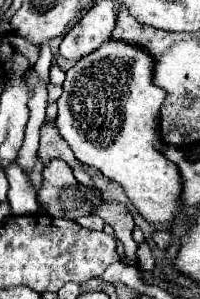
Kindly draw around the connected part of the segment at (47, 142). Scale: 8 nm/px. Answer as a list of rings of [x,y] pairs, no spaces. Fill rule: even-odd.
[[[46,120],[46,122],[42,124],[42,128],[40,128],[40,150],[38,150],[38,154],[40,154],[42,164],[50,162],[52,158],[64,160],[64,162],[72,168],[76,180],[82,182],[82,186],[88,186],[92,192],[96,190],[96,184],[94,184],[92,176],[84,170],[84,164],[80,164],[80,162],[74,158],[74,152],[70,150],[70,146],[66,144],[66,140],[60,138],[56,120]]]

